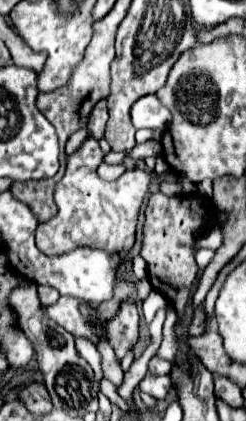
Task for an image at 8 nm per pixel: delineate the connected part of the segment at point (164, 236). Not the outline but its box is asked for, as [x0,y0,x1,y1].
[141,192,217,320]

